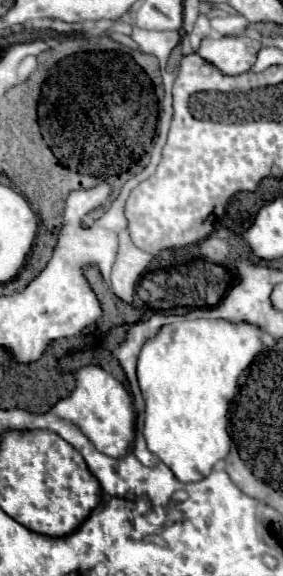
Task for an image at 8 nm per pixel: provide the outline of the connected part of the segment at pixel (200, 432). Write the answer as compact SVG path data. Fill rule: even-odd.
M196 319L170 323L160 329L158 337L146 341L138 357L138 383L146 401L144 439L148 449L174 473L182 483L200 481L210 475L212 467L228 455L228 407L238 391L238 375L262 351L260 329L246 323L228 323L222 319Z

